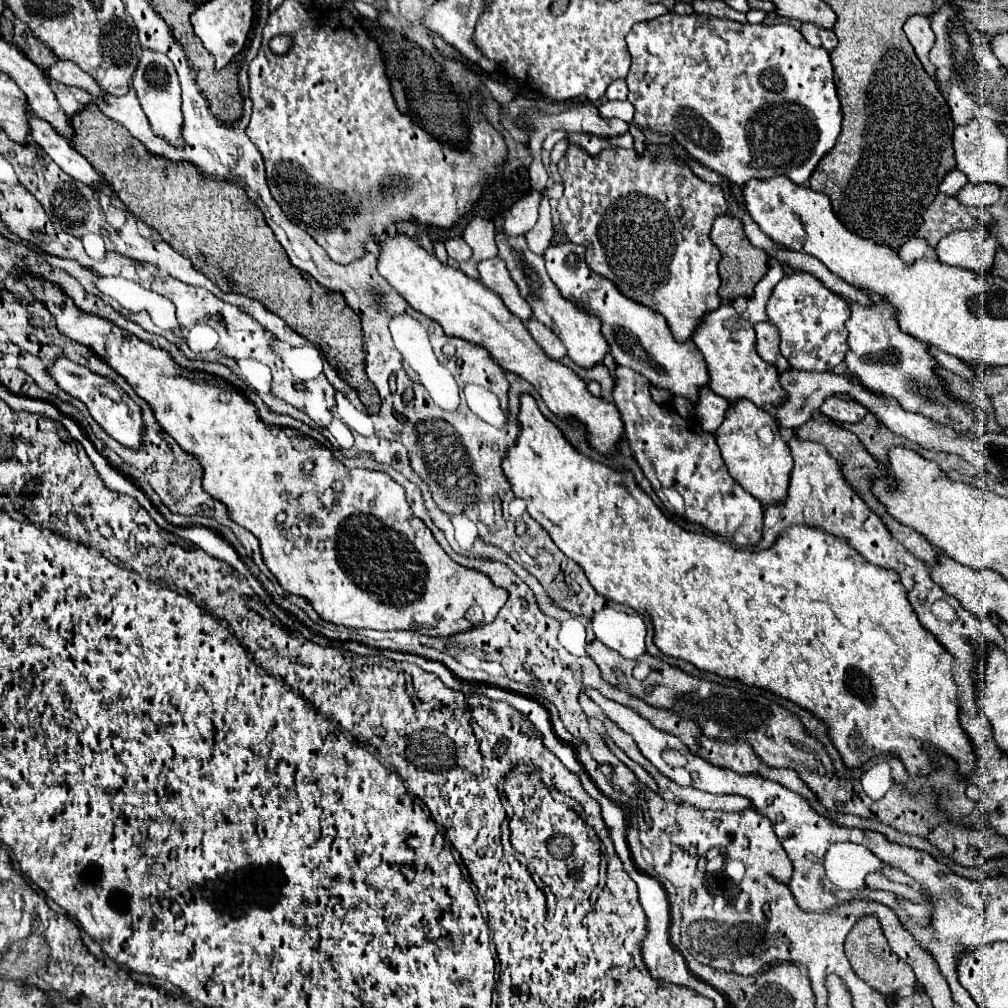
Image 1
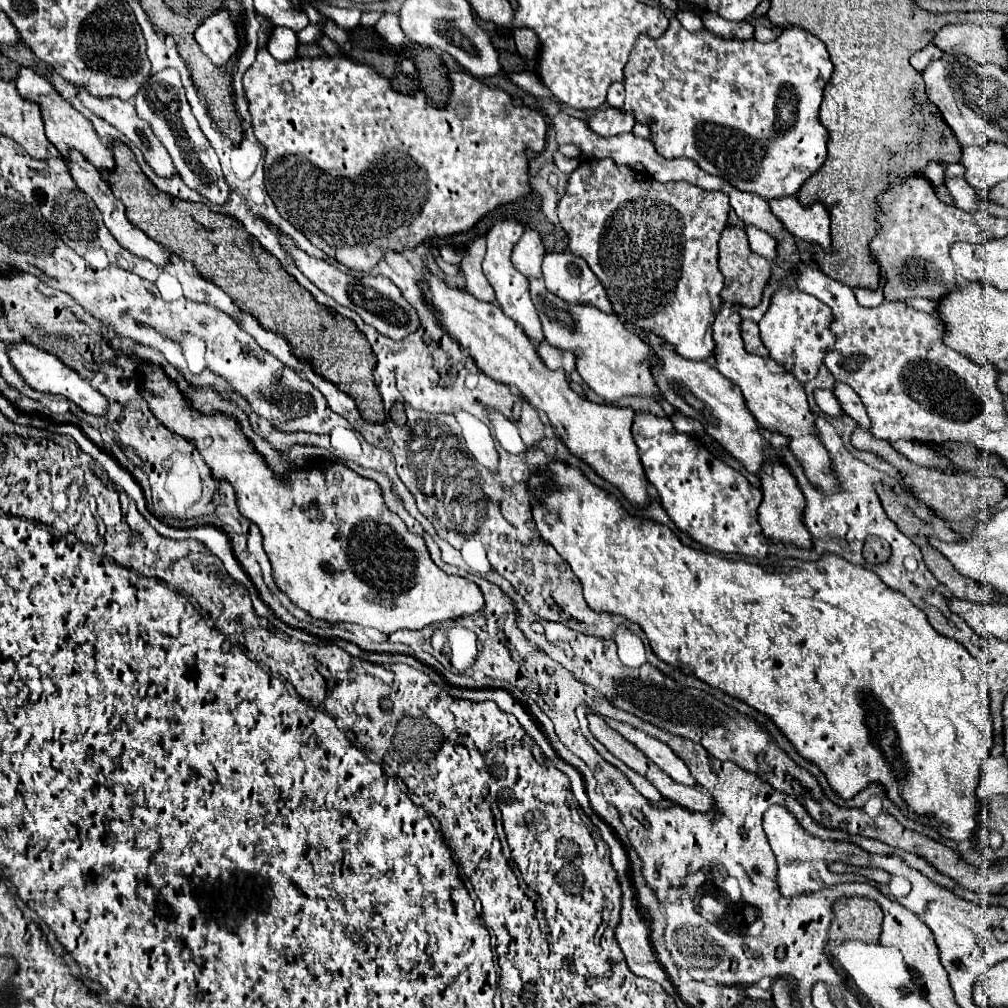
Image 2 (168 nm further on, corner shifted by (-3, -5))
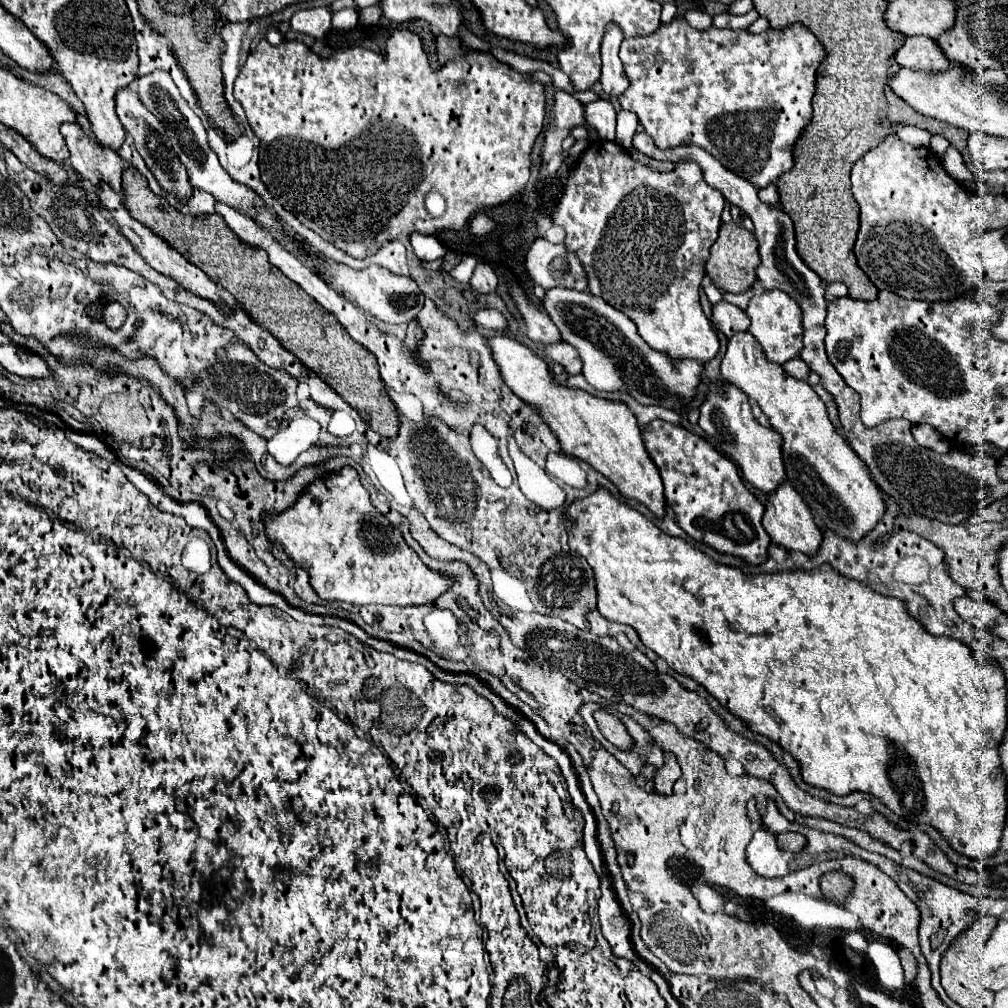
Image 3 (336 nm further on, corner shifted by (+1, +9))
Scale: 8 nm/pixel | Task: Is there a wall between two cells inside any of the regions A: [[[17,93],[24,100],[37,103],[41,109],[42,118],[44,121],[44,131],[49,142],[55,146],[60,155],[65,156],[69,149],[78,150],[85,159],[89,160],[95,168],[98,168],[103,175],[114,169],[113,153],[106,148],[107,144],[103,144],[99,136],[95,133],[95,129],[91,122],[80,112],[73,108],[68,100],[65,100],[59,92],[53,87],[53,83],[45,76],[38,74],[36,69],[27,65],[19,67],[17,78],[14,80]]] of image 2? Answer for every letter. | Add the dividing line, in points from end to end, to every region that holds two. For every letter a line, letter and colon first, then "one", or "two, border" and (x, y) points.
A: one

